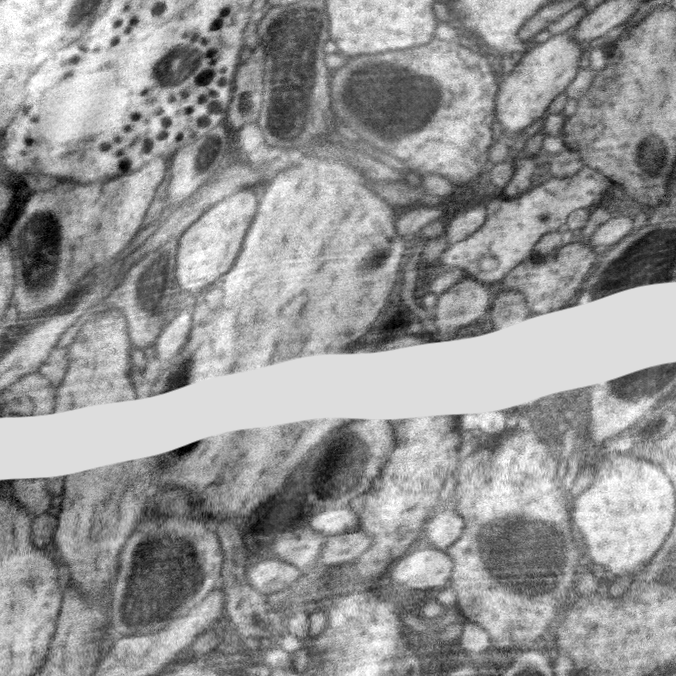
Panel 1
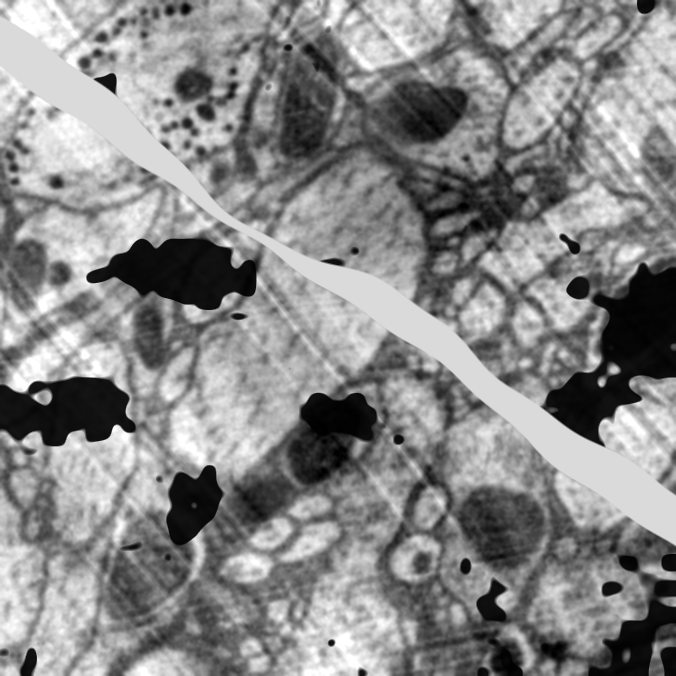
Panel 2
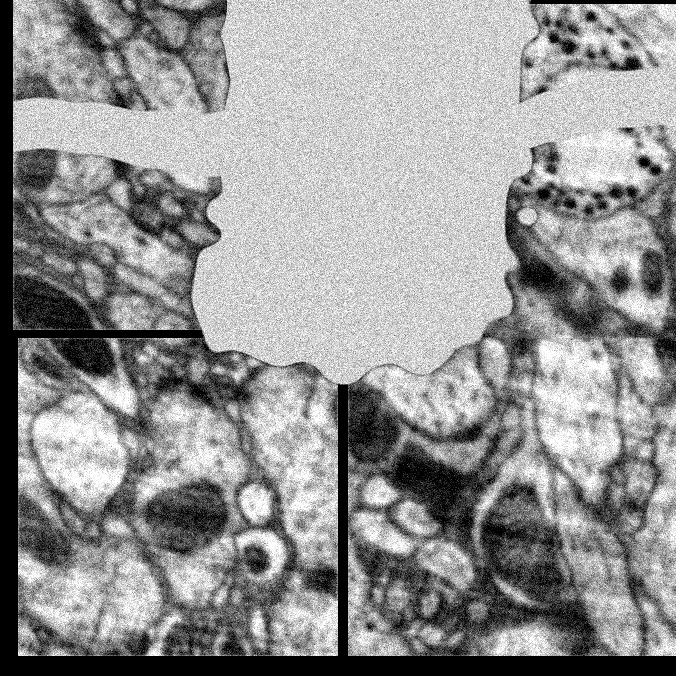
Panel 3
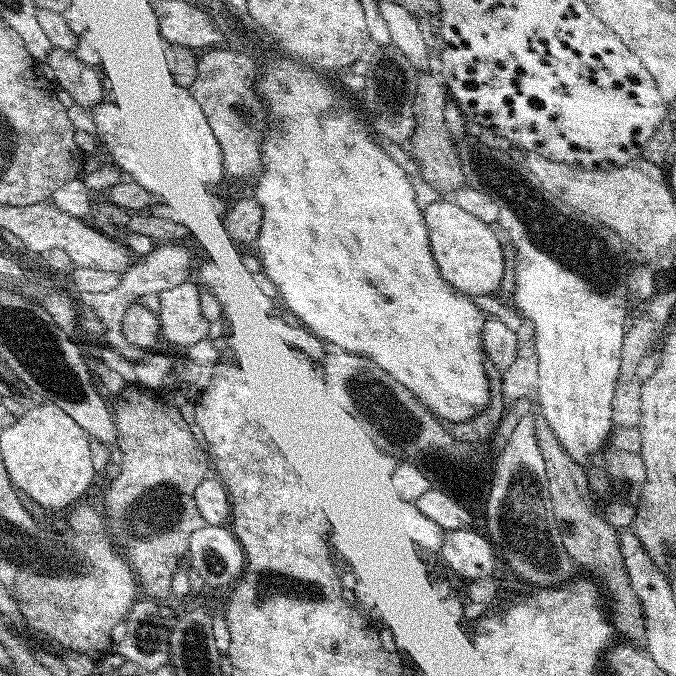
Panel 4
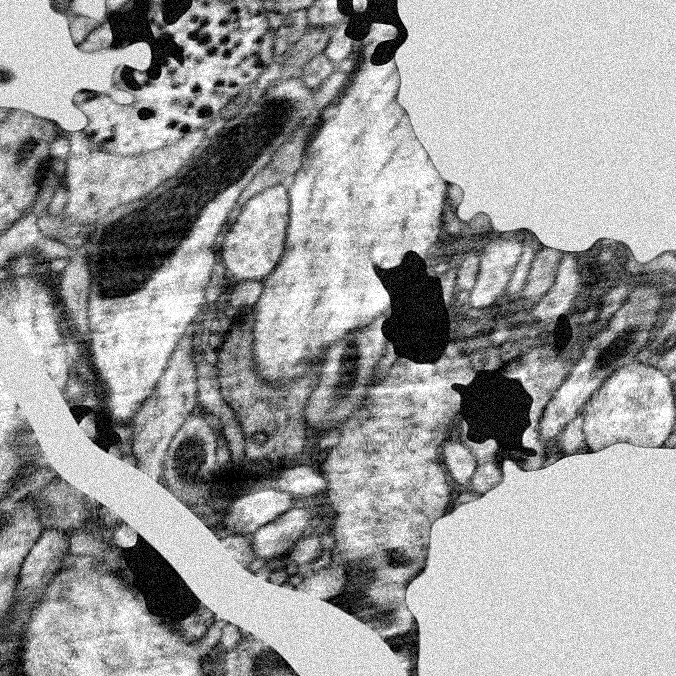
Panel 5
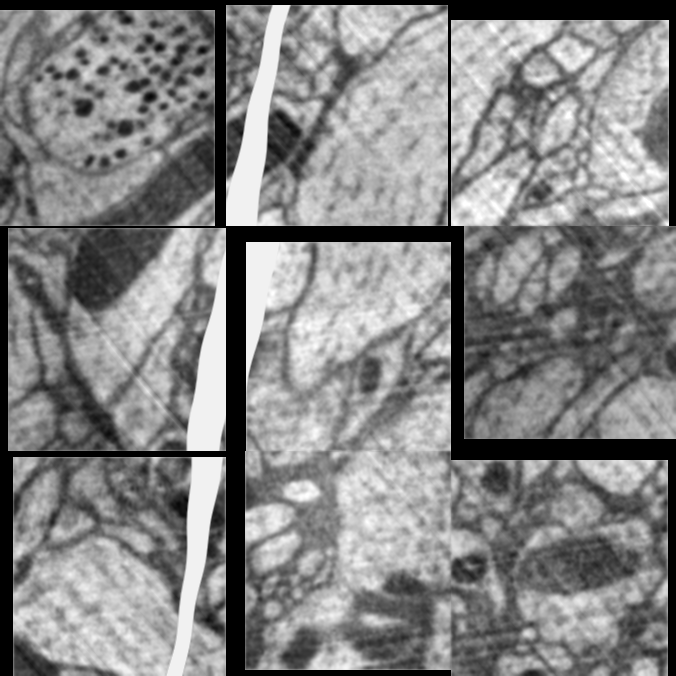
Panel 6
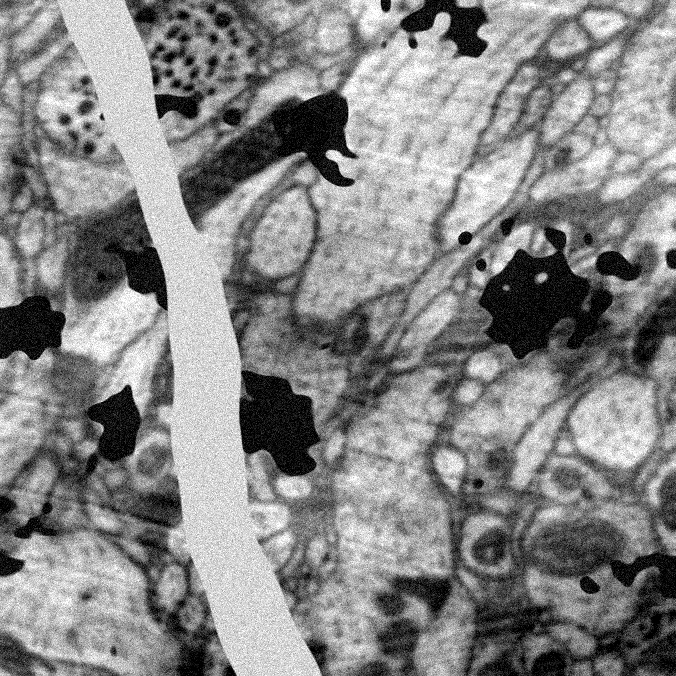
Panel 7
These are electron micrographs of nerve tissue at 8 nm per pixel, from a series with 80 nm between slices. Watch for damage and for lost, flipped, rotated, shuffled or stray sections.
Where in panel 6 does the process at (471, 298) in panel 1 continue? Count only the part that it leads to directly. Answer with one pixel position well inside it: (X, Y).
(519, 257)

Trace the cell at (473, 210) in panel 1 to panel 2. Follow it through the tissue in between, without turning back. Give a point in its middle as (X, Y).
(472, 247)

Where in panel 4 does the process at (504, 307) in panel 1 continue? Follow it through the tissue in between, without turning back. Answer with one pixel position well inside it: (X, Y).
(139, 327)

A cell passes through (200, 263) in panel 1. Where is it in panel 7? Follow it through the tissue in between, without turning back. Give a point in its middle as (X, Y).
(284, 237)

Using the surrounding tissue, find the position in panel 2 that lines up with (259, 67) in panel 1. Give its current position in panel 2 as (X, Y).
(273, 97)

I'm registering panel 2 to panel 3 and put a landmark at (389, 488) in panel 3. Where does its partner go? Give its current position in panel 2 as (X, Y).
(288, 506)

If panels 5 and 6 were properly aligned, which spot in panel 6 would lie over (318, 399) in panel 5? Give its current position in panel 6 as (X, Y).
(335, 430)

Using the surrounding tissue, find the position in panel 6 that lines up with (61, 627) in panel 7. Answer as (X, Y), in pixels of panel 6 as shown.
(66, 629)

